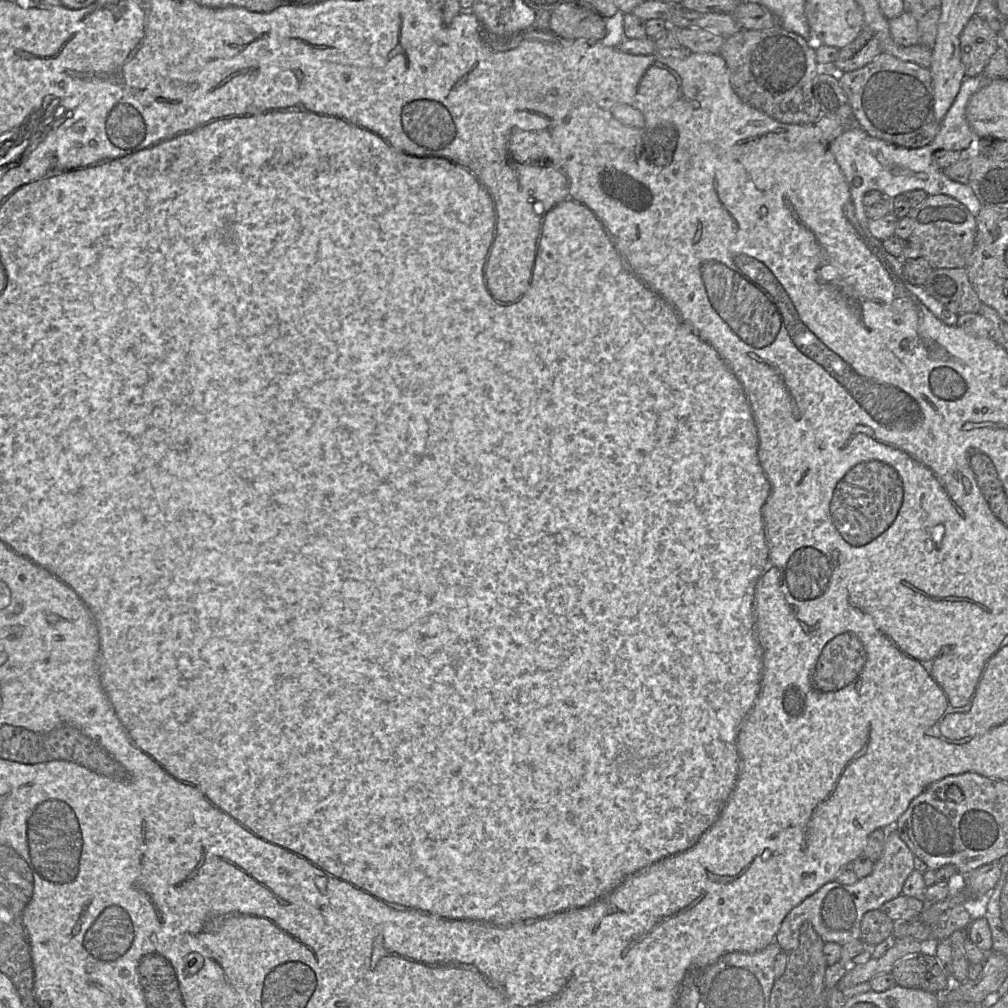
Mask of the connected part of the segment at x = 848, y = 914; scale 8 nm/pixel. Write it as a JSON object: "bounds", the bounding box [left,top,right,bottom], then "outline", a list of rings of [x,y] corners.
{"bounds":[775,828,914,953],"outline":[[[893,828],[887,831],[884,850],[875,861],[872,873],[858,879],[852,885],[834,880],[824,884],[819,890],[805,898],[783,919],[775,942],[783,952],[789,953],[799,945],[799,930],[803,922],[809,921],[815,932],[826,942],[836,942],[841,946],[860,940],[861,921],[868,911],[880,907],[902,893],[904,882],[914,869],[914,854]]]}

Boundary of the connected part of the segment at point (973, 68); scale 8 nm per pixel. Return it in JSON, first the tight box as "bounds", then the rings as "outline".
{"bounds":[961,16,1002,78],"outline":[[[977,16],[965,26],[961,37],[961,61],[966,78],[983,73],[992,55],[1002,45],[1000,35]]]}

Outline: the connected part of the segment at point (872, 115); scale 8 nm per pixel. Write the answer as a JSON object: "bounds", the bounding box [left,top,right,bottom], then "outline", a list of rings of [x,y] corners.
{"bounds":[839,52,941,149],"outline":[[[881,52],[864,67],[839,74],[839,82],[853,110],[856,125],[872,137],[912,149],[922,148],[935,139],[941,122],[934,115],[929,68]]]}

